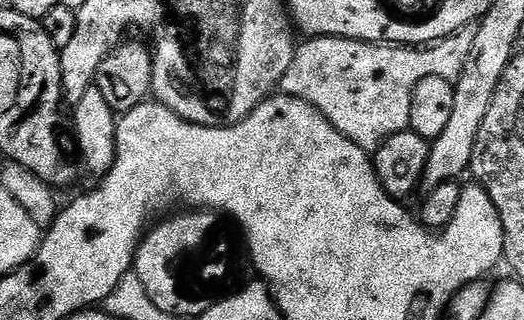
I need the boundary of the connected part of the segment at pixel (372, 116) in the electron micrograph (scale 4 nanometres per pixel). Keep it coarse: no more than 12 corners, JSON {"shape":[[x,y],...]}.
{"shape":[[474,29],[428,46],[315,36],[279,88],[372,154],[420,80],[457,81]]}

